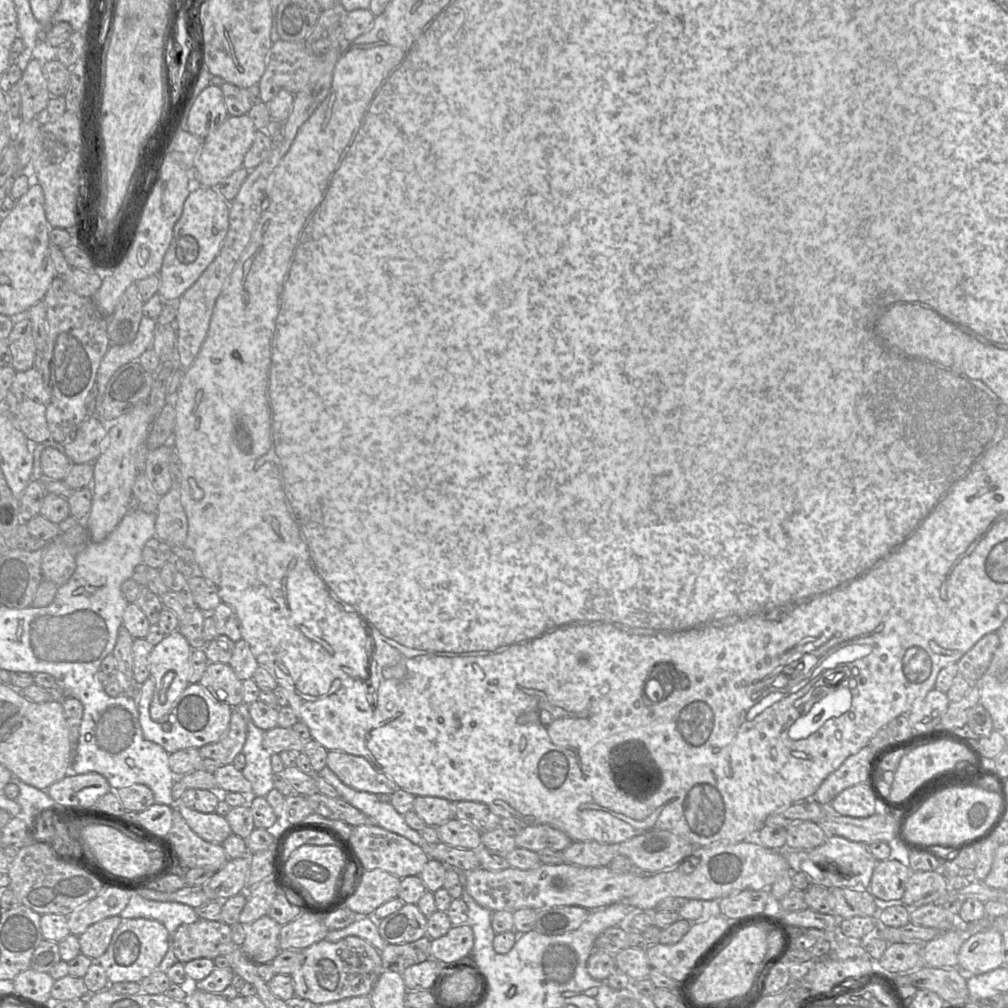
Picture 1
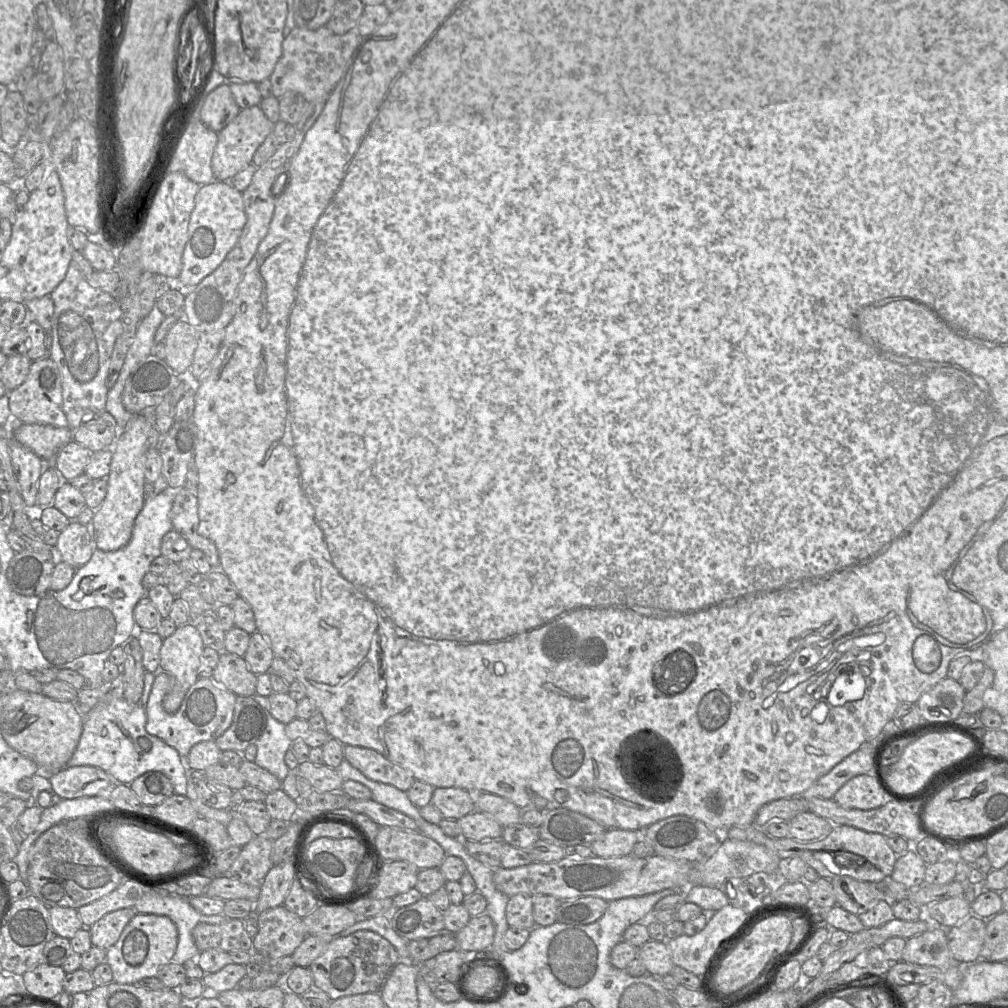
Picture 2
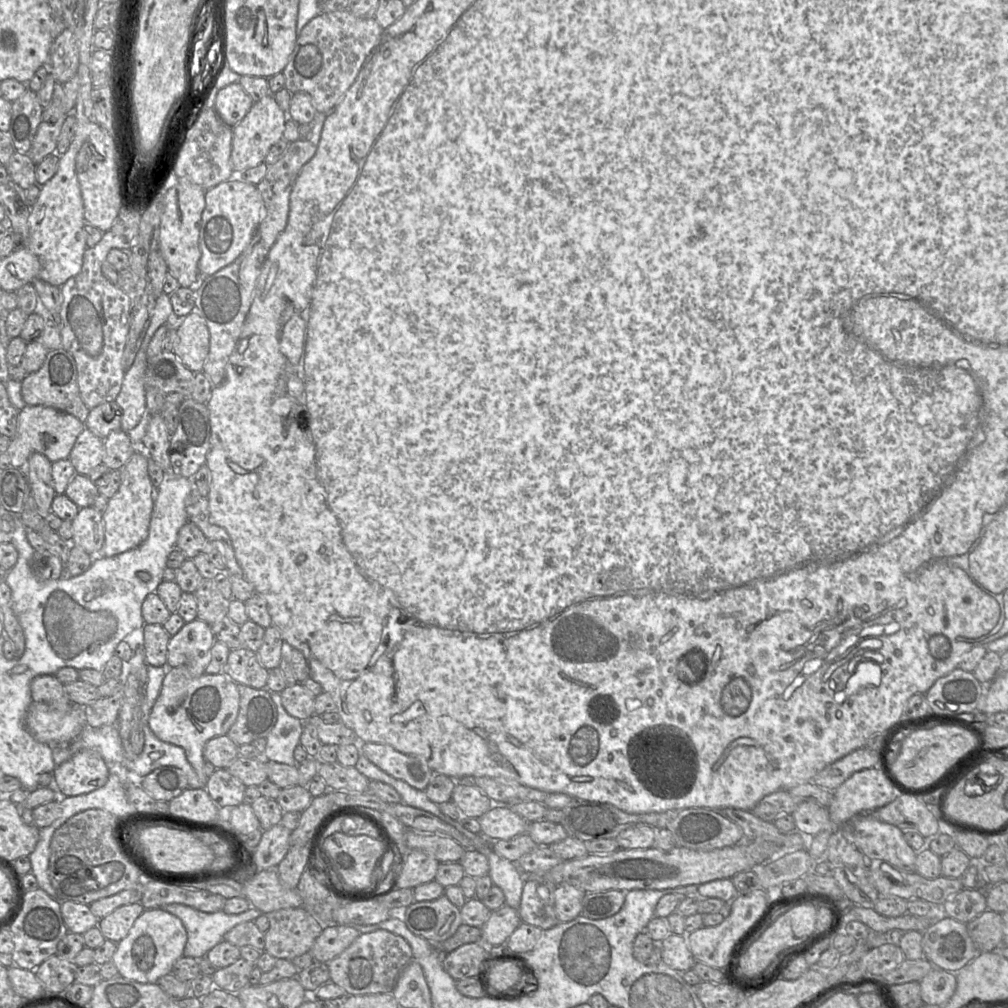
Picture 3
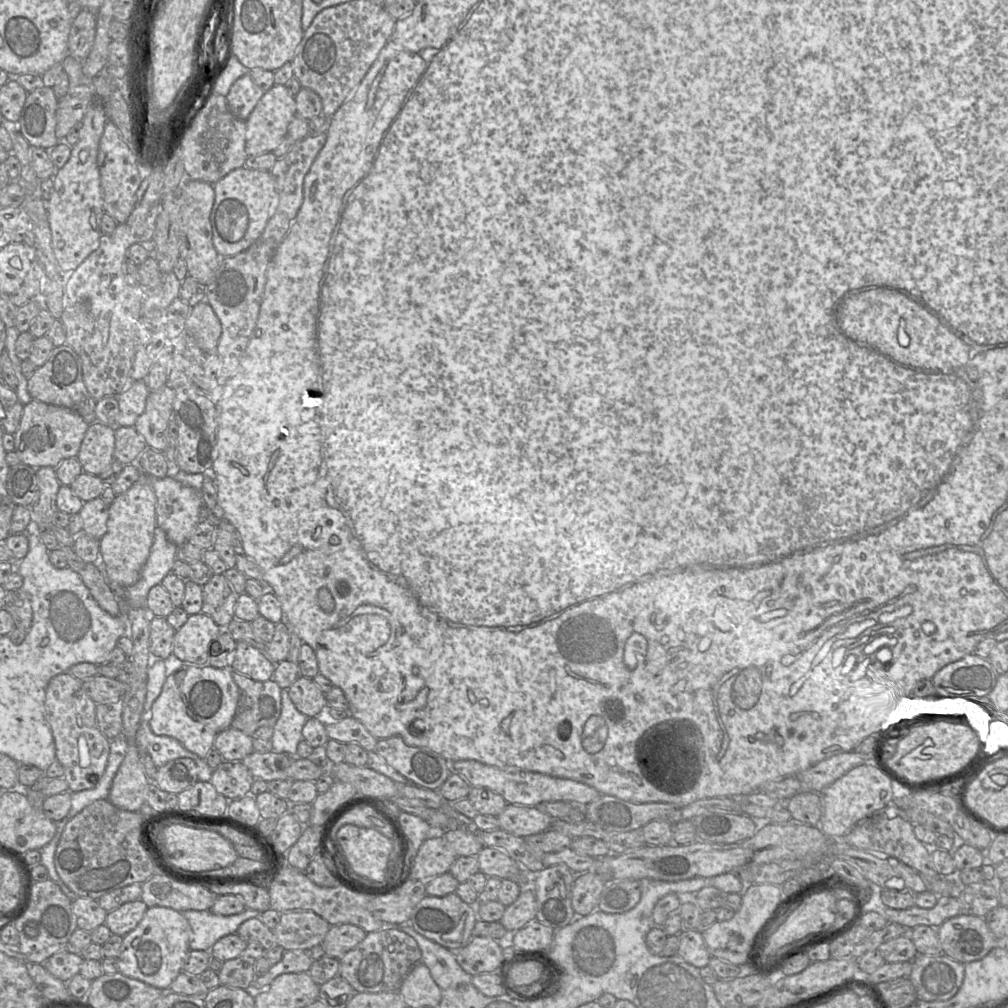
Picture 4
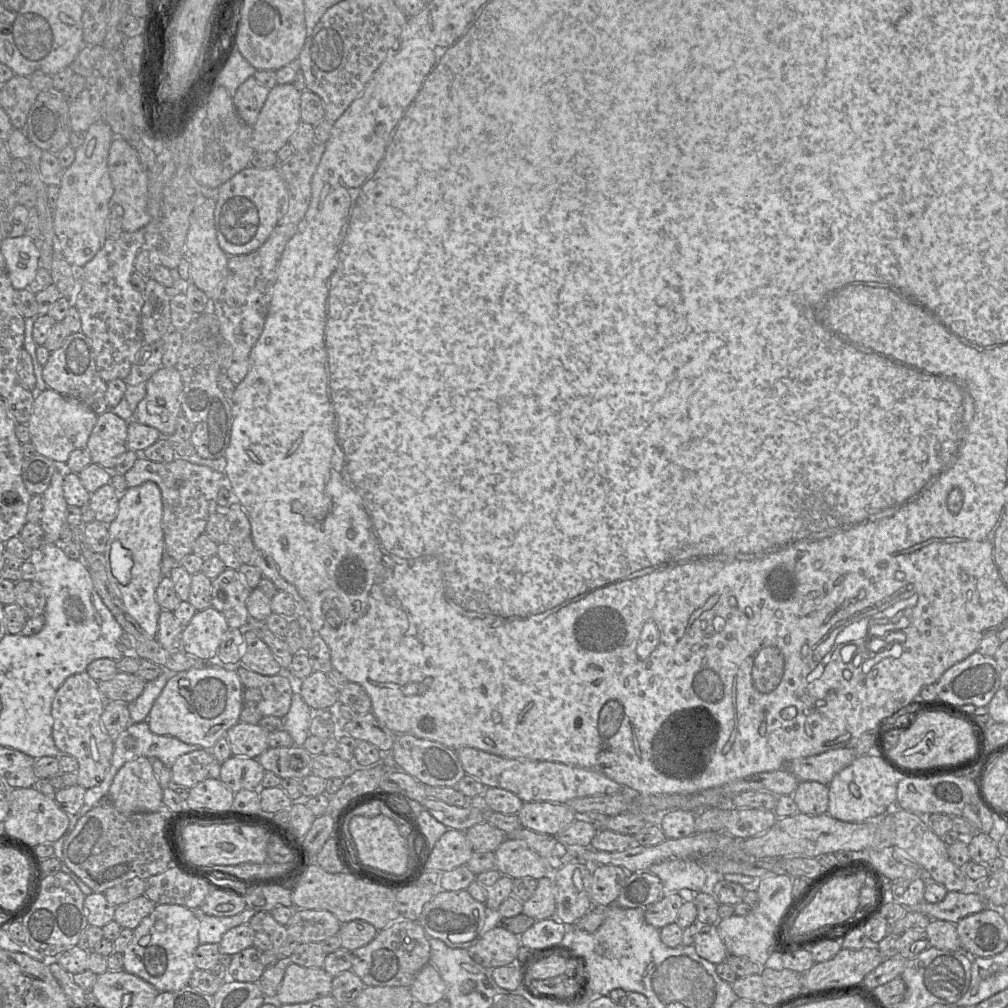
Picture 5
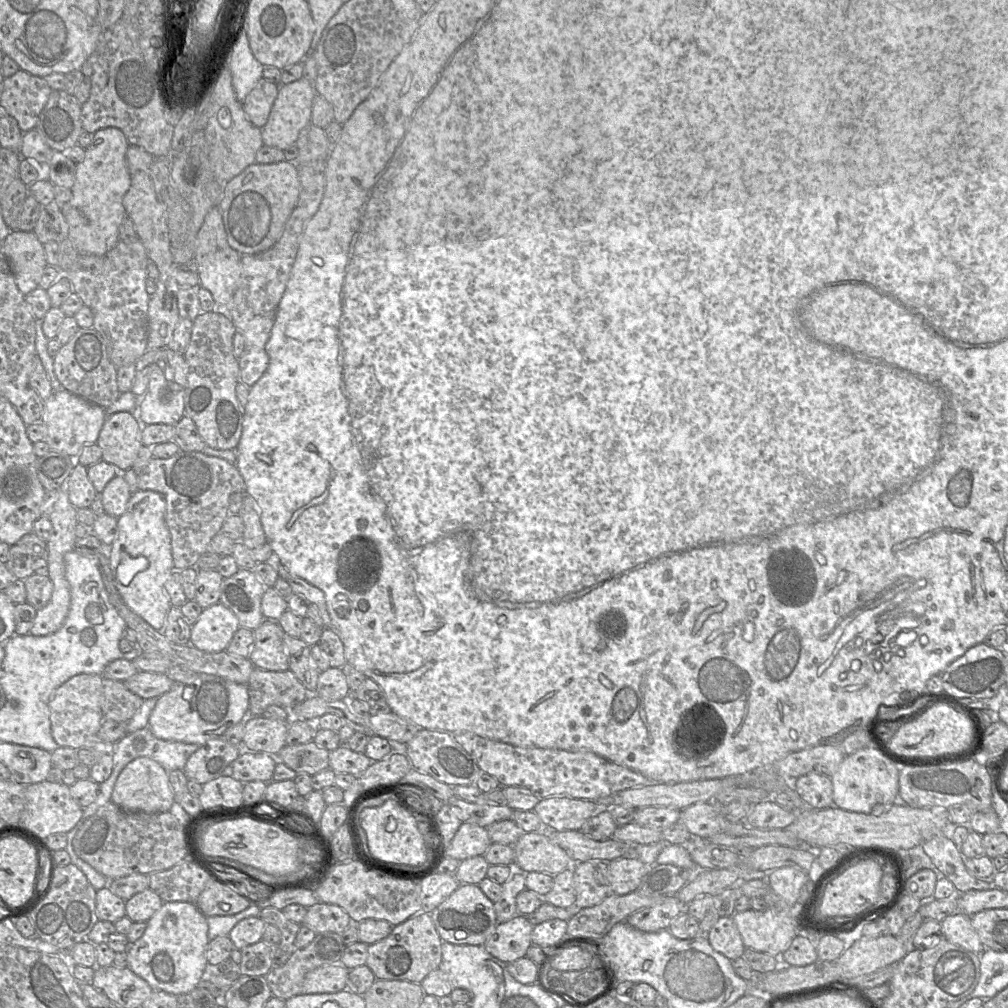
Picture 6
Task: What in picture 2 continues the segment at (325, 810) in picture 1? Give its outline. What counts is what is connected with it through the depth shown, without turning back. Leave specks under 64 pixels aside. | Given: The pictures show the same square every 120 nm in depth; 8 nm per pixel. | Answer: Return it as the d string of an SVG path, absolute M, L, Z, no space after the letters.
M350 799L345 808L353 813L368 816L380 826L395 827L413 832L419 831L416 822L411 817L374 800Z

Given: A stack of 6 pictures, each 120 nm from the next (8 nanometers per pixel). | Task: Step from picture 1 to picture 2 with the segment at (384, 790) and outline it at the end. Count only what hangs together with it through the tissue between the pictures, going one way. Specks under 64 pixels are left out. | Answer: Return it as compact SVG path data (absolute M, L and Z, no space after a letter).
M344 745L344 757L367 778L408 791L416 781L412 773L371 748Z

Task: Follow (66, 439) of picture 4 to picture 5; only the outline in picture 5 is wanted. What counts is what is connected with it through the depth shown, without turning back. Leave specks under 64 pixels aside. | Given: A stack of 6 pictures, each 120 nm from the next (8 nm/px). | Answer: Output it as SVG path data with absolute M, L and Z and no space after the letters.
M47 388L36 393L32 413L26 423L30 442L38 454L64 465L73 450L86 447L97 417L98 415L80 400Z

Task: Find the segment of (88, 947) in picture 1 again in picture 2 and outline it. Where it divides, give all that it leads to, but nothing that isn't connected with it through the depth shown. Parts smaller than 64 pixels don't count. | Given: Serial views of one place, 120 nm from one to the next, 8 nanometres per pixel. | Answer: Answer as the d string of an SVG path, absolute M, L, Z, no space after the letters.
M123 908L103 916L89 928L92 945L104 950L113 946L136 914L134 908Z

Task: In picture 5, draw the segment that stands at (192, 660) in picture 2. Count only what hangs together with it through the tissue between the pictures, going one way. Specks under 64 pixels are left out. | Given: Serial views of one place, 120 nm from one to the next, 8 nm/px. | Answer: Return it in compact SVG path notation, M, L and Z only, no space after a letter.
M215 608L197 611L183 629L180 649L204 661L214 661L229 630L225 616Z

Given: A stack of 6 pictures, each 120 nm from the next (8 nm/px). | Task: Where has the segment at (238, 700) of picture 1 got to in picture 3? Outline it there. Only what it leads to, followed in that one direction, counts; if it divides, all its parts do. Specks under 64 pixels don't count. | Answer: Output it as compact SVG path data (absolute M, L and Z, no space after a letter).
M237 648L230 651L222 672L237 684L261 689L266 688L269 670L259 662L256 652Z

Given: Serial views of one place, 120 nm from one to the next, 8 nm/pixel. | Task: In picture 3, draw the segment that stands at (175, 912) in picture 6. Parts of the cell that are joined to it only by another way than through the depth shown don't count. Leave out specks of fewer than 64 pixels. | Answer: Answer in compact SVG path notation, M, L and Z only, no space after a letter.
M162 908L145 909L135 920L127 936L117 943L112 962L118 975L139 983L156 984L161 977L171 973L174 964L183 956L187 938L185 926L177 916Z

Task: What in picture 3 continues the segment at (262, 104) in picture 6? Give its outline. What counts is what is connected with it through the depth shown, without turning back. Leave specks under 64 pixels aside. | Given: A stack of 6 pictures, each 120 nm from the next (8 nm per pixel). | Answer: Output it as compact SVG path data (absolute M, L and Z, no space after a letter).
M232 83L218 92L214 109L225 124L234 127L254 103L240 83Z

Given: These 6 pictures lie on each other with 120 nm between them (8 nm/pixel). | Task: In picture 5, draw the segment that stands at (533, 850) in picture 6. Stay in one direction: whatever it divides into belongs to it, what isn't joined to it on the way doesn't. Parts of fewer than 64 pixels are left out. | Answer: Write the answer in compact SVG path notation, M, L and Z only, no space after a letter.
M507 838L494 853L496 869L511 878L531 877L538 880L553 872L522 840Z

